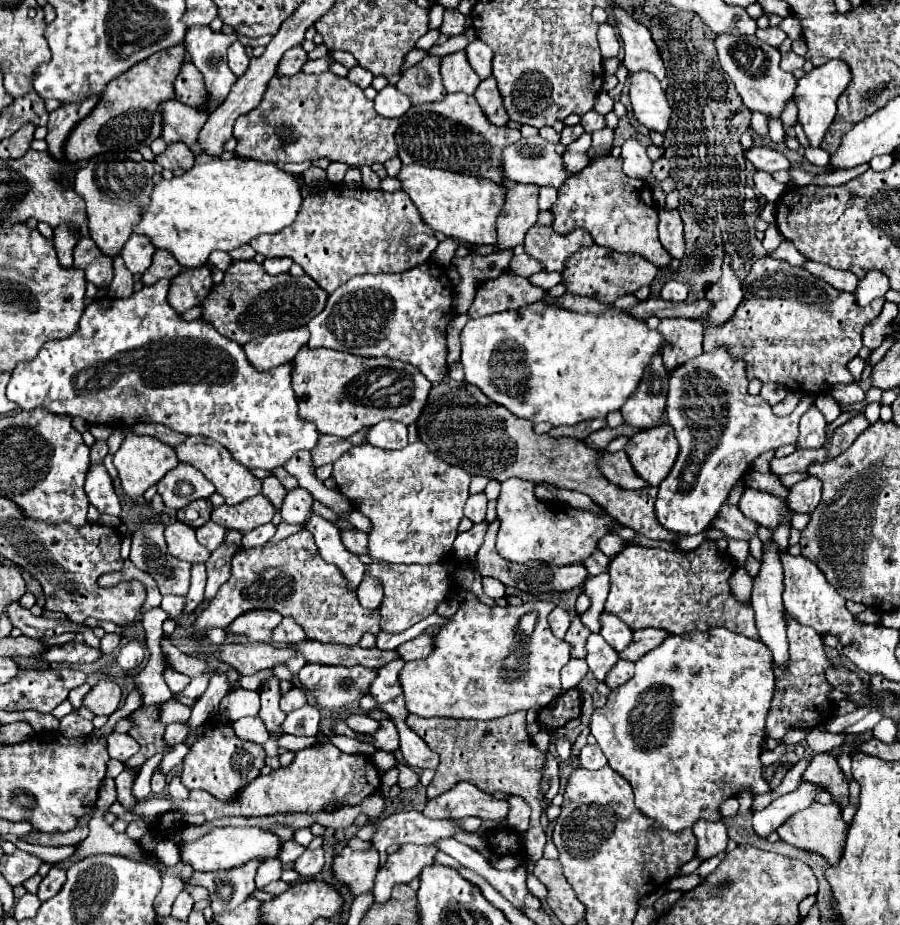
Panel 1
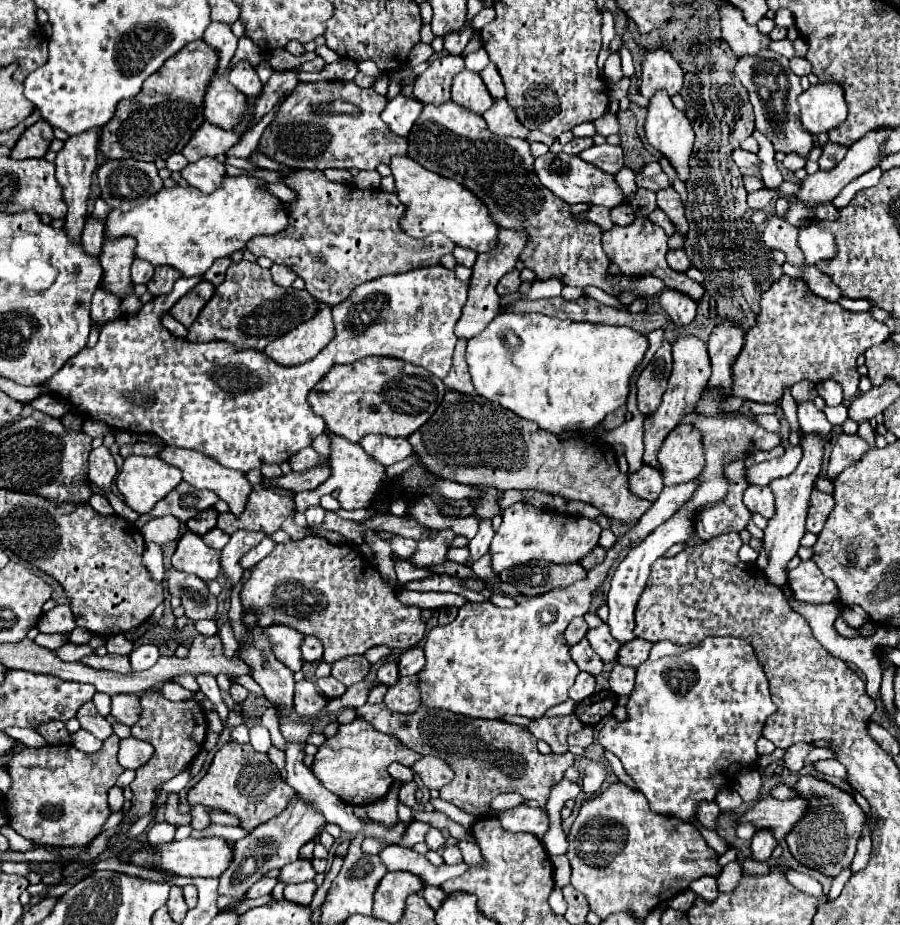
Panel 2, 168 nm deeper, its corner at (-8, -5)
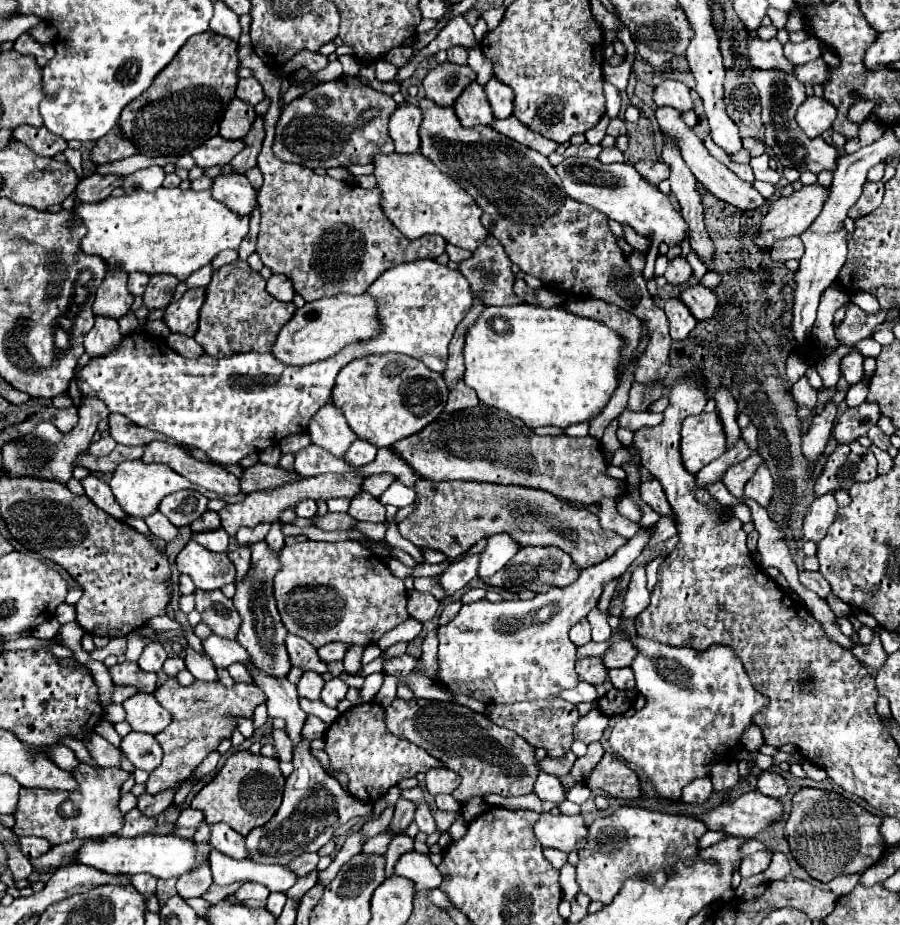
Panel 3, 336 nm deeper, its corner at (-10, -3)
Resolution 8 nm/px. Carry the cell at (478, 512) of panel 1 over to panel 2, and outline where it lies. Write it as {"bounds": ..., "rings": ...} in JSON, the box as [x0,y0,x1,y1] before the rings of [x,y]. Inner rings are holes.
{"bounds":[466,522,494,566],"rings":[[[480,522],[480,530],[478,530],[478,534],[476,534],[474,540],[470,540],[470,544],[468,544],[470,558],[468,558],[466,566],[472,566],[478,558],[482,558],[482,556],[488,552],[490,542],[492,542],[492,536],[494,536],[492,524],[490,524],[490,522]]]}

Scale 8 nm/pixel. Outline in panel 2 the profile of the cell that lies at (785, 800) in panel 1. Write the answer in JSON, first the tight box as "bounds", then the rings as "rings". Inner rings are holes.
{"bounds":[752,830,776,862],"rings":[[[768,830],[754,834],[754,838],[752,838],[752,858],[756,862],[770,860],[774,848],[776,848],[776,838]]]}

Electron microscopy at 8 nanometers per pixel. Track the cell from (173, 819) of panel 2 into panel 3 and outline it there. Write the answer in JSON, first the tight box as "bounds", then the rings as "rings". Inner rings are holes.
{"bounds":[176,808,204,828],"rings":[[[182,808],[180,816],[176,820],[176,826],[184,826],[184,828],[196,828],[204,822],[204,814],[194,810],[194,808]]]}

